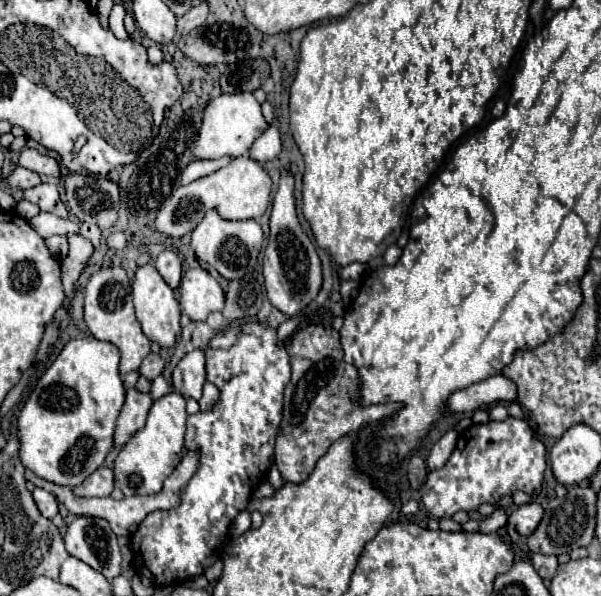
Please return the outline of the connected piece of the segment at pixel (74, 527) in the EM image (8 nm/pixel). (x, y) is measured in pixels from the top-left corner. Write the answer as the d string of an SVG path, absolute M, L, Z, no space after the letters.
M77 516L67 526L65 548L71 556L99 570L109 580L121 574L121 550L117 536L103 518Z

